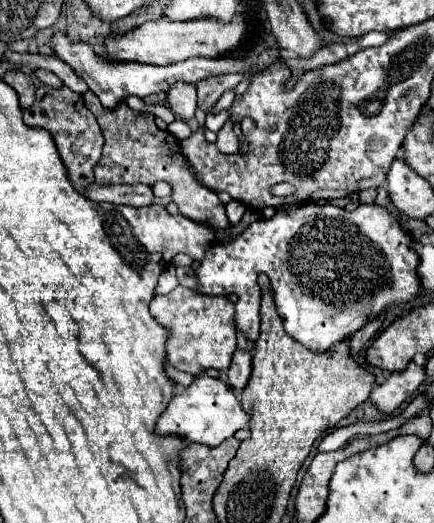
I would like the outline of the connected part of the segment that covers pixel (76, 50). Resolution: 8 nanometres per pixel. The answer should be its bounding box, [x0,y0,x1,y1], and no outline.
[53,34,253,110]

